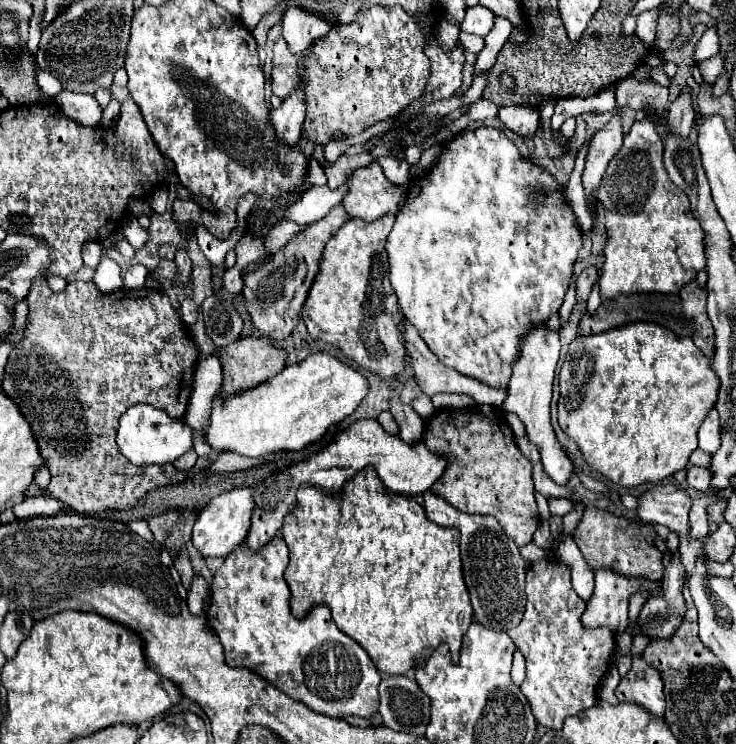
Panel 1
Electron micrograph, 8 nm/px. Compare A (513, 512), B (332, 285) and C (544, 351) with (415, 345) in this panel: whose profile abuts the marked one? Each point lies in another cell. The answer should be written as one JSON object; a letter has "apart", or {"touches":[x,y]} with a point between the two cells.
{"A":{"touches":[488,405]},"B":{"touches":[403,340]},"C":{"touches":[506,396]}}

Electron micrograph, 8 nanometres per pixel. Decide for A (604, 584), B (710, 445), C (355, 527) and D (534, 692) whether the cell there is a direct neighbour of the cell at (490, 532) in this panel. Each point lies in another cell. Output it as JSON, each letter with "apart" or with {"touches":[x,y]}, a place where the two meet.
{"A":"apart","B":"apart","C":{"touches":[459,552]},"D":{"touches":[525,601]}}

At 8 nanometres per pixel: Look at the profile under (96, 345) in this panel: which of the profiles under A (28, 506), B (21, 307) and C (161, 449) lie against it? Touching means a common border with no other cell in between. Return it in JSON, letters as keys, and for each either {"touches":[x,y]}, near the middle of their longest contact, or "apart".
{"A":{"touches":[58,500]},"B":{"touches":[28,312]},"C":{"touches":[118,426]}}

